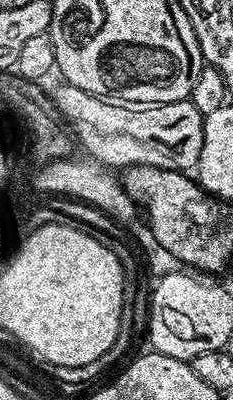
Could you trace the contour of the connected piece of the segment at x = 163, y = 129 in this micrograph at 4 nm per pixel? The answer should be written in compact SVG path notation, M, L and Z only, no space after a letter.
M62 82L60 86L57 92L52 92L51 98L69 123L74 119L85 119L85 123L93 123L93 127L101 127L101 131L129 135L133 143L141 143L141 147L145 147L145 159L153 159L153 167L186 173L196 168L203 149L205 116L195 109L192 98L133 106L92 95L67 82Z

